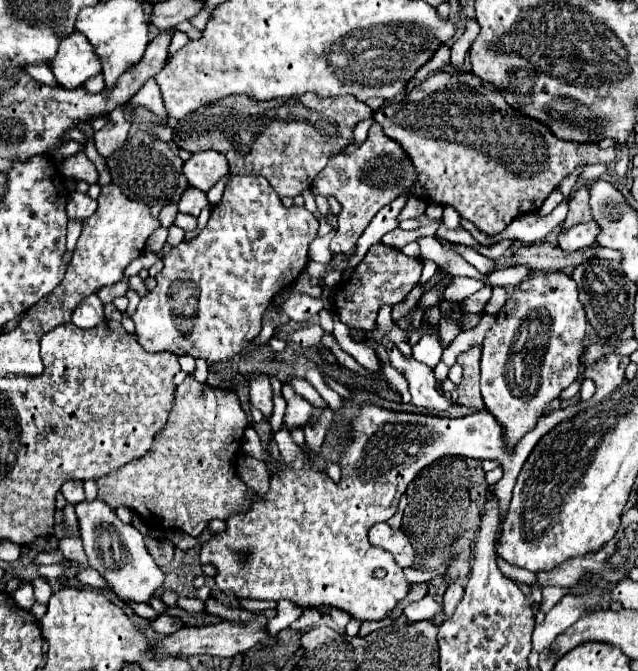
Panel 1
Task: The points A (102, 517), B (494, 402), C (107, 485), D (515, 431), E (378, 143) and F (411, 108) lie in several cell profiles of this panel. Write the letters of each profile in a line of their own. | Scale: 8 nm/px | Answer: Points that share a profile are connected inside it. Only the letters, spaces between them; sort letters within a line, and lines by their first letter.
A
B D
C
E
F

